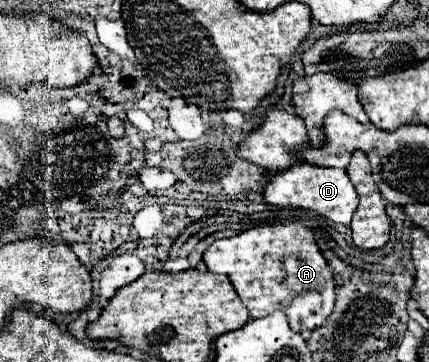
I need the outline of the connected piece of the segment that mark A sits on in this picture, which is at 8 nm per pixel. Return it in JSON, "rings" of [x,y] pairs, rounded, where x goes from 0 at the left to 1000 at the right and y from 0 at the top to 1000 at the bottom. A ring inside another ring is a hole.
{"rings":[[[590,627],[548,655],[497,666],[473,699],[492,754],[534,765],[585,881],[660,859],[688,920],[744,909],[781,837],[776,749],[753,715],[720,627]]]}

